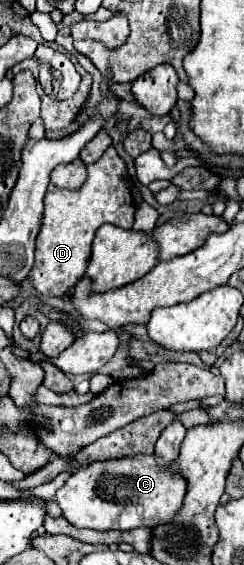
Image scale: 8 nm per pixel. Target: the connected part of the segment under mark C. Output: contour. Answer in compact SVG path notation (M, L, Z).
M136 454L120 460L102 460L80 466L80 470L56 492L56 502L62 508L62 516L78 528L102 532L142 526L156 528L172 522L172 518L182 510L186 490L186 478L176 472L172 464L158 466L156 454Z

